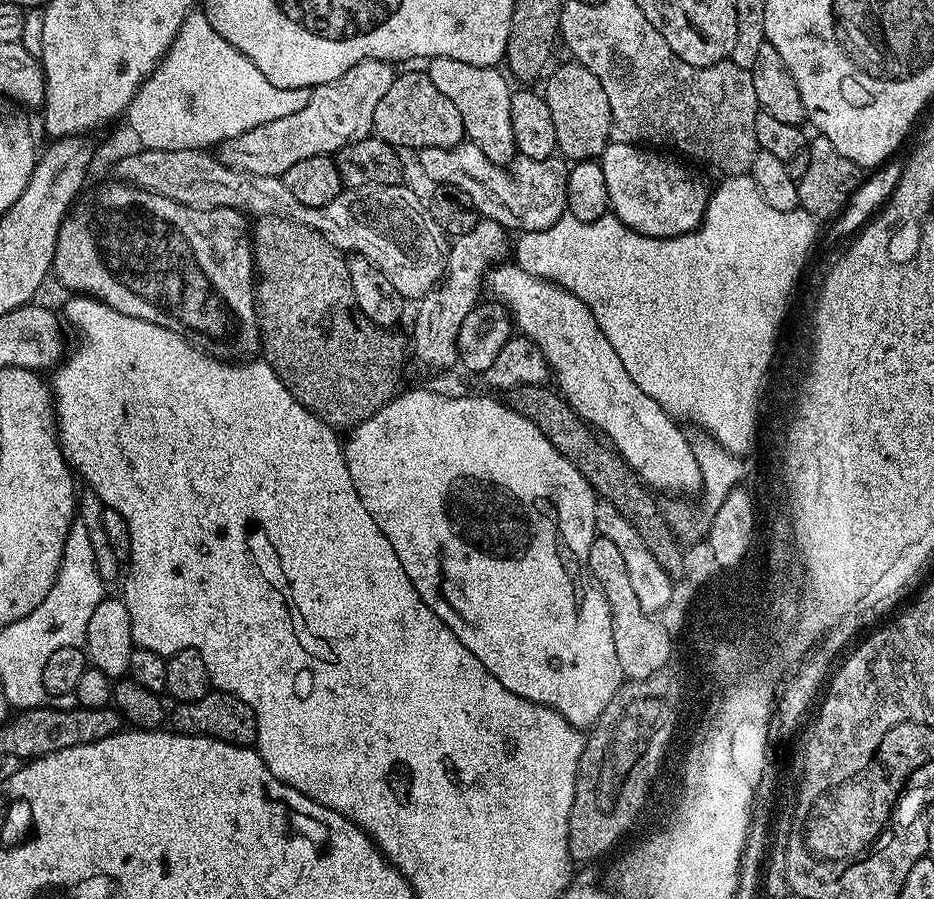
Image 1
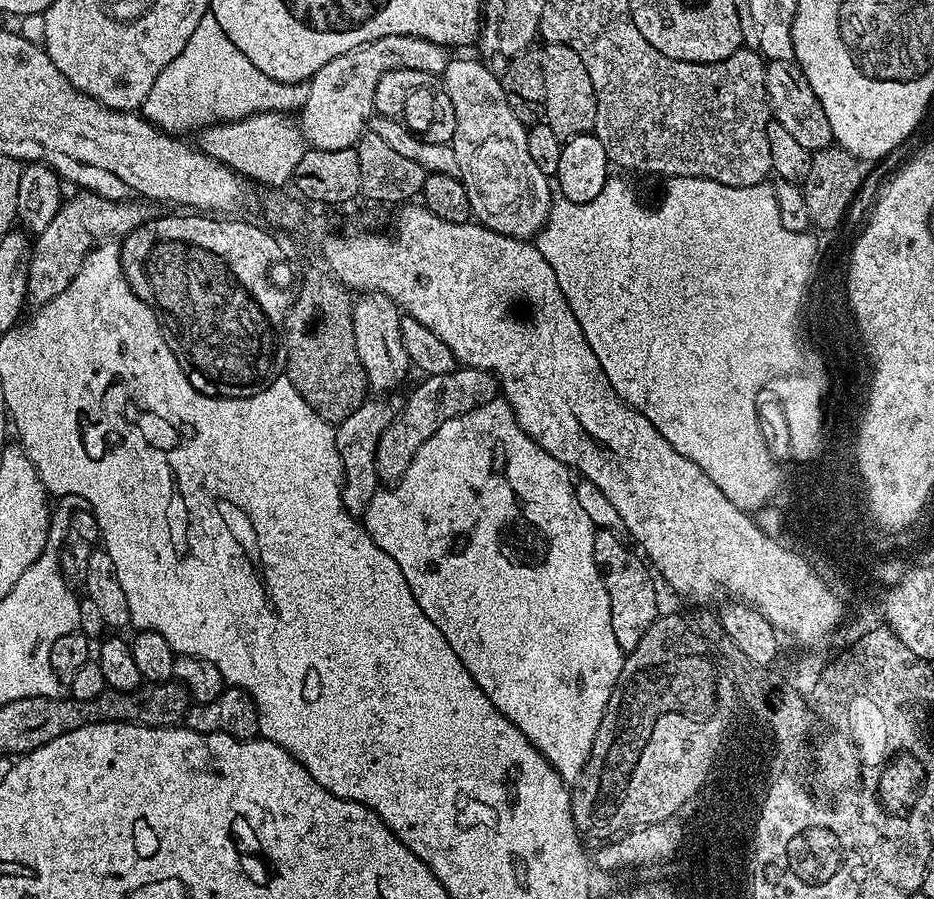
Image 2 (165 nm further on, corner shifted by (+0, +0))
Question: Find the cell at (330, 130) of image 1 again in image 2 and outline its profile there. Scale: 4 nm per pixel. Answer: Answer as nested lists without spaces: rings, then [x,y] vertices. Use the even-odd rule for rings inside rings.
[[[390,34],[386,38],[378,38],[369,44],[358,46],[354,50],[346,50],[346,54],[338,54],[322,70],[318,70],[312,79],[307,81],[308,93],[303,108],[298,112],[298,127],[304,139],[313,148],[322,150],[342,150],[351,148],[364,135],[374,116],[374,90],[380,79],[394,70],[422,70],[433,74],[442,74],[450,59],[449,49],[442,44],[423,40],[420,36],[399,36]]]

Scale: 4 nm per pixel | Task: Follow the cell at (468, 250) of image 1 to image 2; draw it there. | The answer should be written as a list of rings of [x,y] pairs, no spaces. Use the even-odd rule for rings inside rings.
[[[365,399],[364,403],[358,406],[358,410],[354,410],[354,414],[350,414],[345,420],[341,420],[339,424],[335,425],[336,445],[344,467],[344,486],[342,488],[344,508],[353,514],[363,514],[368,509],[373,494],[378,490],[376,451],[378,442],[384,431],[388,429],[388,424],[394,415],[393,409],[388,409],[388,404],[384,400],[387,399]]]

